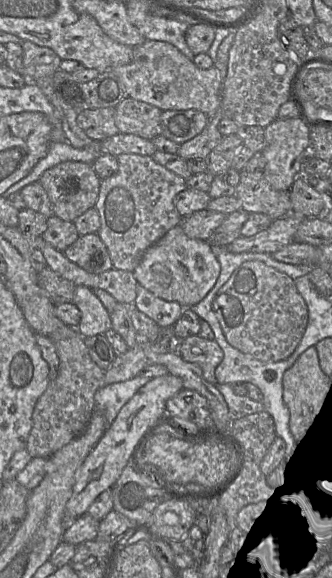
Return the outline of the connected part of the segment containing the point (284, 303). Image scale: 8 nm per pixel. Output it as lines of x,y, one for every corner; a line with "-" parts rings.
261,261
242,263
218,290
212,307
227,342
262,362
280,362
291,356
303,337
308,321
307,305
295,286
295,280

